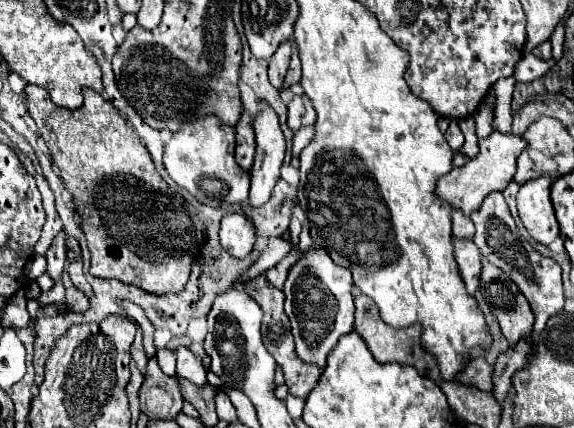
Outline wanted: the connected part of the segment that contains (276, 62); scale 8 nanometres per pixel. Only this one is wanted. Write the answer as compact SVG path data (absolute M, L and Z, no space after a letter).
M285 42L277 48L275 56L269 60L269 80L277 90L283 90L283 80L289 68L289 58L291 58L291 42Z

